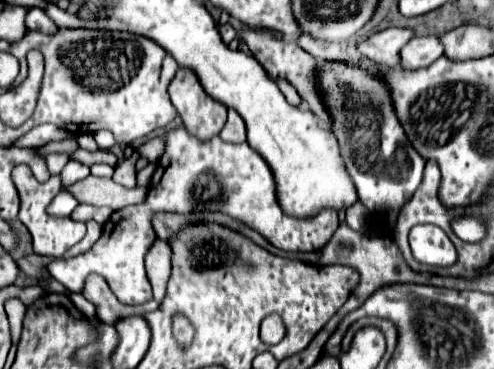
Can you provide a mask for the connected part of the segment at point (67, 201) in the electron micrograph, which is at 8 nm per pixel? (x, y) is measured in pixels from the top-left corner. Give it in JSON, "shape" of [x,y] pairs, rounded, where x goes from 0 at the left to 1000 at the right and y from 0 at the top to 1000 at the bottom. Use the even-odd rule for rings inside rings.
{"shape":[[[117,523],[105,545],[105,561],[97,561],[97,572],[105,583],[138,588],[150,572],[154,556],[158,556],[158,545],[154,545],[154,534],[146,534],[146,523]]]}

